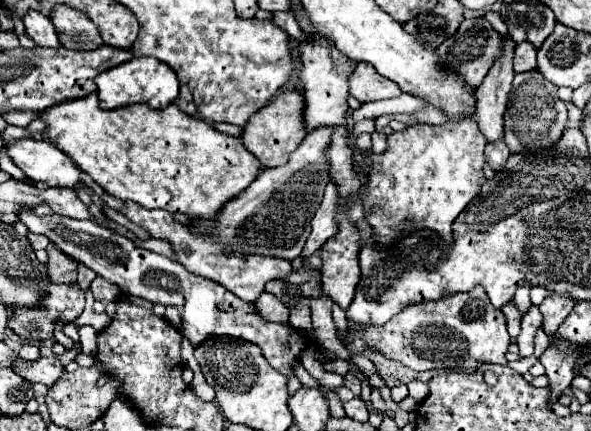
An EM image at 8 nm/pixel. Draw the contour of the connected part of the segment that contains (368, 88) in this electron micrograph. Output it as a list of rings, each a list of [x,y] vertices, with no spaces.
[[[357,63],[353,75],[349,77],[349,91],[359,103],[393,99],[393,97],[401,95],[397,85],[393,81],[381,77],[369,63]]]

